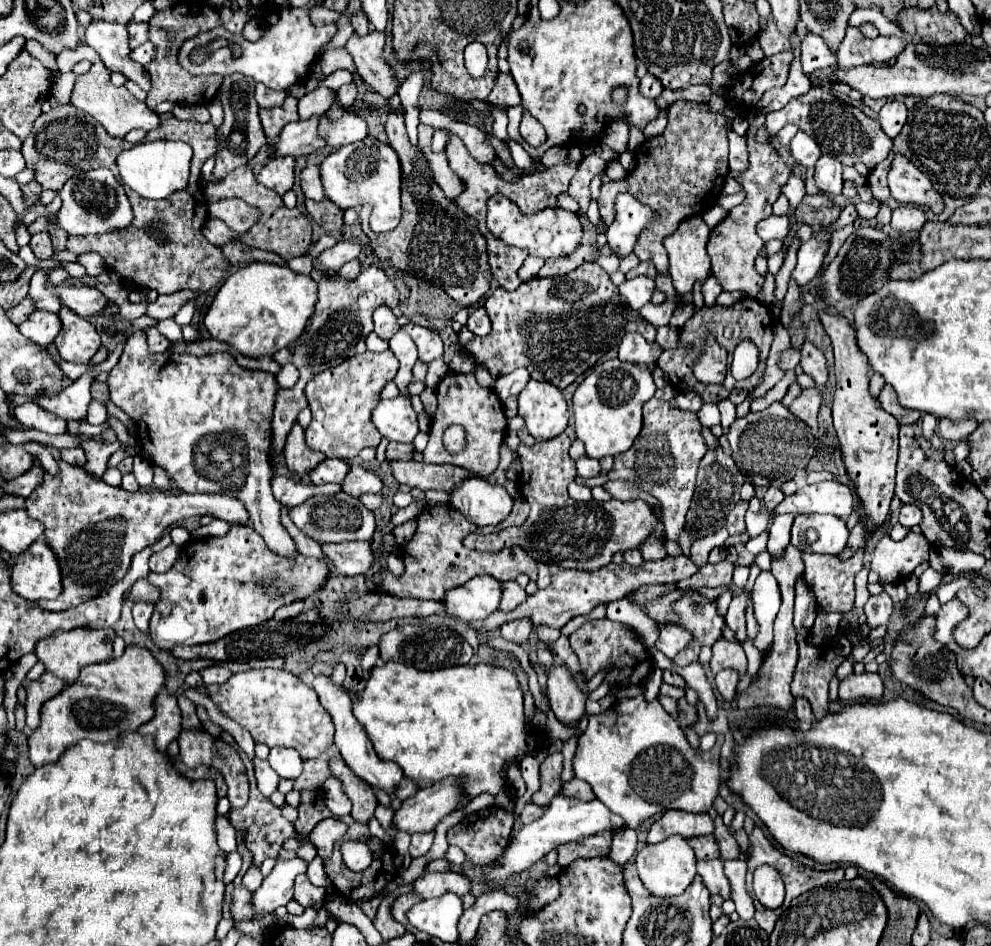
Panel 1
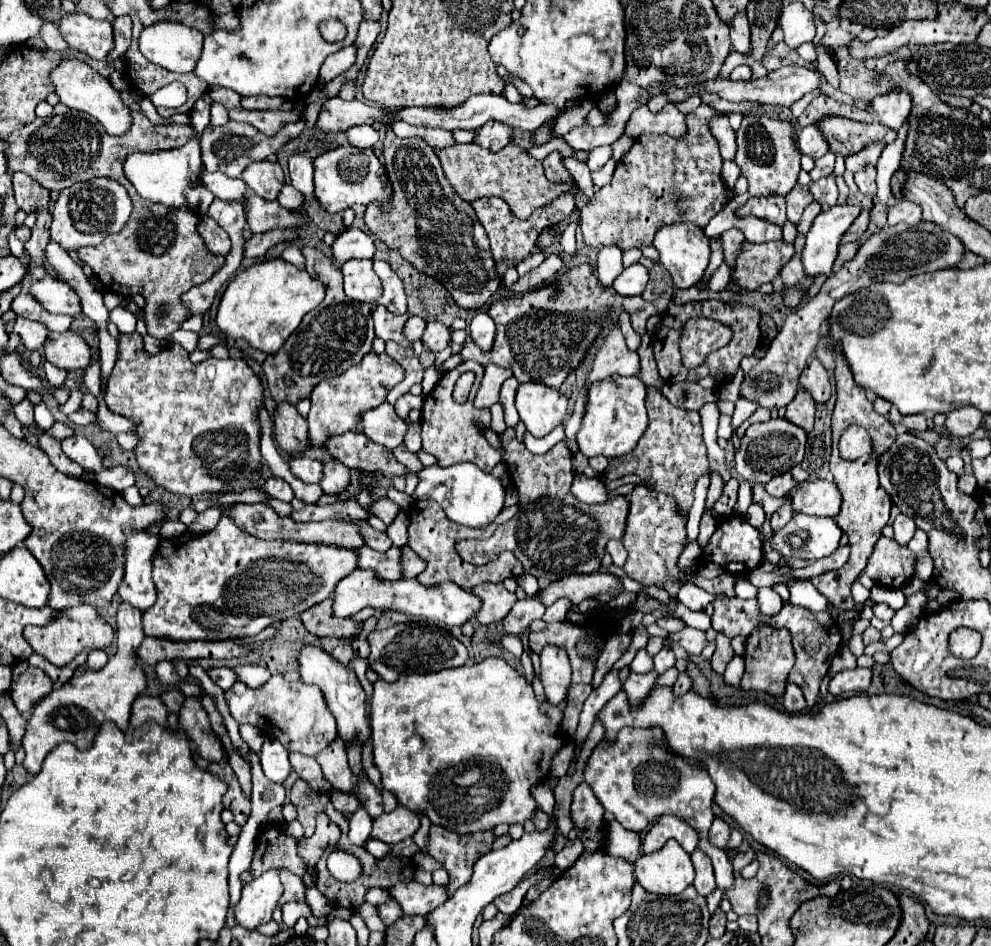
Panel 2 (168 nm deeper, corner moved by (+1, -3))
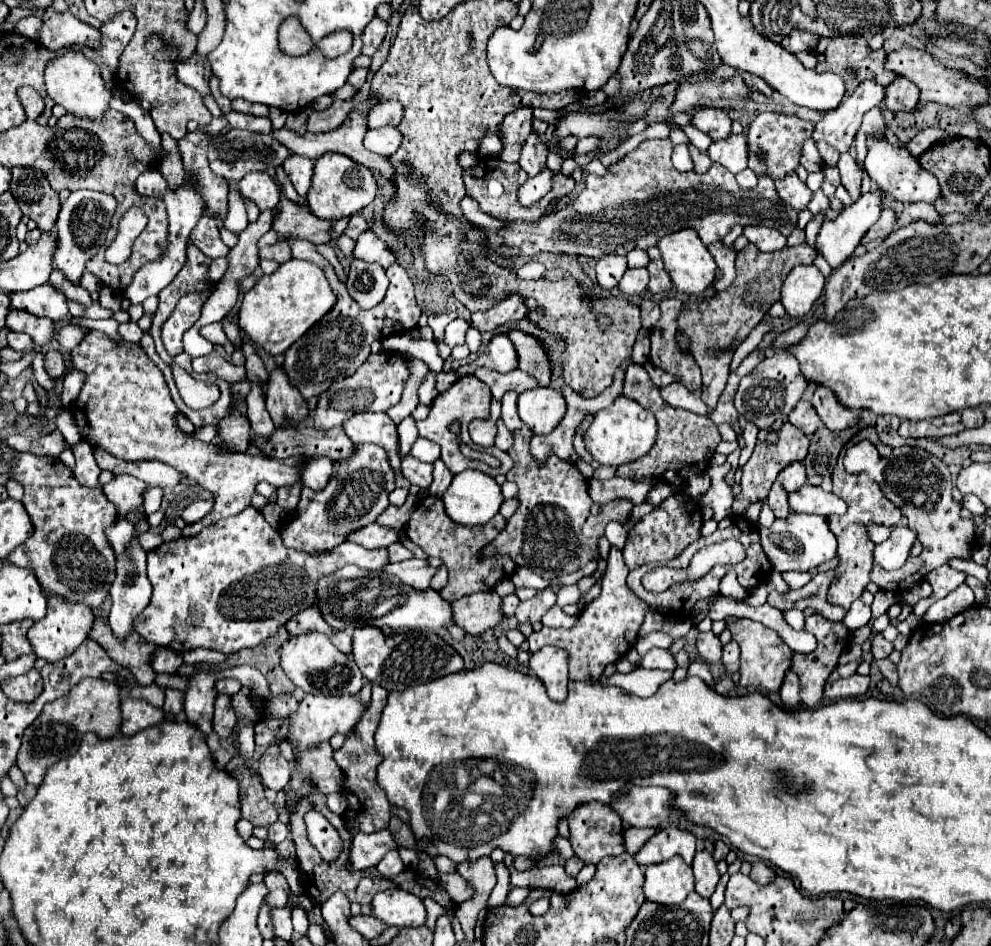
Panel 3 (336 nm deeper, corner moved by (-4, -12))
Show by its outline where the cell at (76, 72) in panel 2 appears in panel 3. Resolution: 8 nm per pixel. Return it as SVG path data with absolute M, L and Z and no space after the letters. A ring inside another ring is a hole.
M68 51L62 57L56 57L46 67L46 91L54 99L54 103L62 105L68 113L76 117L84 117L90 121L102 121L104 111L110 107L112 93L106 89L104 79L100 77L100 69L96 63L86 59L80 51Z

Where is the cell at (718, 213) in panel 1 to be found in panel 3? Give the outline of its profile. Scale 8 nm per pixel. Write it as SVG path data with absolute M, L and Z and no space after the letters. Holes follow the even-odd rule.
M760 225L744 227L744 237L748 237L752 245L756 245L760 251L766 251L766 253L780 251L786 247L786 237L770 227L760 227Z

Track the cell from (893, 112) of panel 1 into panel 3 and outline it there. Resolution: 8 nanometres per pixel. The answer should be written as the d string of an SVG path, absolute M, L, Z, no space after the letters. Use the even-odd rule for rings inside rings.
M898 77L898 81L892 81L892 85L886 87L884 105L892 113L912 111L918 103L918 95L920 91L912 81L908 81L906 77Z

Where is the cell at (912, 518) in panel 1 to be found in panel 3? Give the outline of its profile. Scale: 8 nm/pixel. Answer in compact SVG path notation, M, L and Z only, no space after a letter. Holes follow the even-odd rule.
M892 527L892 535L876 545L874 549L874 563L878 563L880 567L892 571L892 569L900 569L908 555L910 555L910 549L916 541L916 533L910 531L908 527Z

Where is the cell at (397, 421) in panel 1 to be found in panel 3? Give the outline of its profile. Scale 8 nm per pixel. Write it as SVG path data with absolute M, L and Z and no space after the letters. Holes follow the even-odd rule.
M358 413L350 419L346 419L346 425L342 427L346 435L354 443L376 443L380 445L390 460L390 465L395 471L395 485L409 489L411 483L402 475L400 451L398 451L398 431L394 421L386 413Z

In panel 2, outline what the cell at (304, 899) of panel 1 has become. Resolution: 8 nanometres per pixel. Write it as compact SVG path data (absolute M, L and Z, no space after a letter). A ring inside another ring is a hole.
M281 868L281 884L283 884L285 890L283 890L279 904L305 902L305 884L303 884L301 876L295 876L295 874L287 872L285 868Z

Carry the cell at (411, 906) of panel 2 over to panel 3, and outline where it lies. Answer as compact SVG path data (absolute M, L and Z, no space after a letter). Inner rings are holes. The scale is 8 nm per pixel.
M386 889L376 893L372 901L372 915L382 919L388 927L420 927L426 923L422 899L402 889Z

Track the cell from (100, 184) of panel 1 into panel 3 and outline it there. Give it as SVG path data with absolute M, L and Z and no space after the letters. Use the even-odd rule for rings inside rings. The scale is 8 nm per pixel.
M72 191L70 197L62 203L58 221L56 221L56 251L54 251L54 265L62 271L72 283L78 283L80 275L84 273L86 261L98 253L98 247L106 239L106 231L110 221L116 213L116 197L98 191Z

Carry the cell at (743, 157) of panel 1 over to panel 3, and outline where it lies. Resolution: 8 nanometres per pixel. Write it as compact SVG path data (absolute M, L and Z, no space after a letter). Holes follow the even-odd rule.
M702 109L694 113L692 125L710 135L712 141L726 139L732 133L732 119L724 109Z

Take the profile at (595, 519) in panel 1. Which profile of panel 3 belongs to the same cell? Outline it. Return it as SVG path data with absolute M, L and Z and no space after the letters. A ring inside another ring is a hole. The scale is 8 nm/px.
M524 425L514 431L514 445L508 455L514 467L506 473L508 481L518 485L518 511L508 519L506 529L482 549L482 555L508 555L518 567L528 567L542 579L560 579L562 575L576 573L584 569L590 561L598 559L598 537L604 537L604 529L610 521L622 525L628 523L632 503L624 499L614 499L606 503L600 515L590 513L592 499L588 495L588 485L578 467L556 455L550 455L544 467L538 467L529 451L532 431Z

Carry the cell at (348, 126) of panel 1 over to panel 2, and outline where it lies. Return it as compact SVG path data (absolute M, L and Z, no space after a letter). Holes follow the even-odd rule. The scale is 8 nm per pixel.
M369 124L349 128L347 136L349 136L349 142L355 148L373 148L377 144L377 140L379 140L379 132Z

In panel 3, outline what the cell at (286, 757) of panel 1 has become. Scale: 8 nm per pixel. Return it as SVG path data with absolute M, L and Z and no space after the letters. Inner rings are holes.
M270 745L258 761L258 773L262 777L262 783L274 791L280 791L288 785L290 771L290 763L282 757L278 745Z

